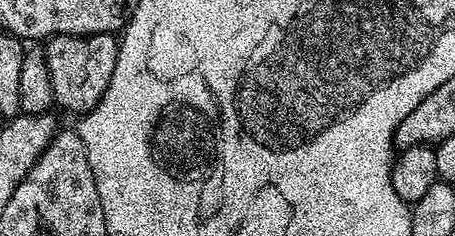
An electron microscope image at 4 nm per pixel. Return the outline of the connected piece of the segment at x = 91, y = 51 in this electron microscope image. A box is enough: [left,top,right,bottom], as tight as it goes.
[45,33,119,115]

